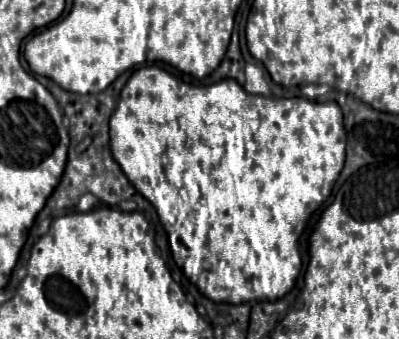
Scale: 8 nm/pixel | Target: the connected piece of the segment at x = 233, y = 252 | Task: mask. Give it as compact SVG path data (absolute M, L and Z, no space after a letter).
M142 66L138 68L126 86L120 92L120 102L110 118L110 144L112 156L122 166L128 180L134 188L152 202L158 212L158 218L168 234L169 247L175 263L184 270L186 278L210 300L242 304L242 302L260 302L260 300L278 300L282 298L296 282L300 274L300 252L298 238L306 228L310 214L314 214L330 196L332 186L344 166L346 158L346 131L343 114L336 102L310 102L304 98L266 98L248 94L236 80L220 80L208 86L184 84L166 72L160 66Z

